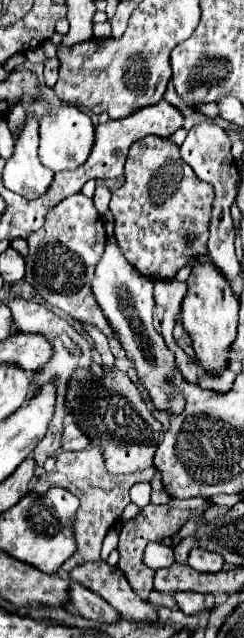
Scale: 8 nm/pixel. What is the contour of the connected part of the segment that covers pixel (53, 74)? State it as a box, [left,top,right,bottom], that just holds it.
[44,57,59,88]

